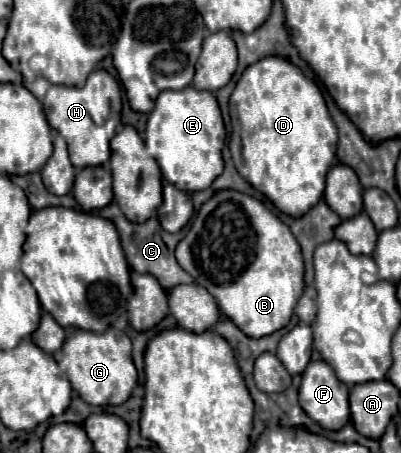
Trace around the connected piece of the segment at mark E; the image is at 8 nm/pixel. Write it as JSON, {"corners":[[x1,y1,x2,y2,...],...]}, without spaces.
{"corners":[[192,85,180,91,162,91,146,125,146,151,158,161,166,181,192,193,210,187,222,173,222,147,226,139,218,101,210,91,198,91]]}

